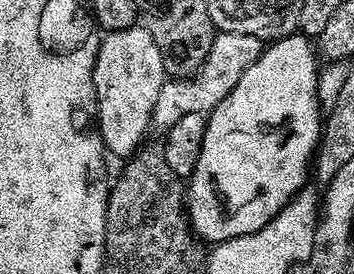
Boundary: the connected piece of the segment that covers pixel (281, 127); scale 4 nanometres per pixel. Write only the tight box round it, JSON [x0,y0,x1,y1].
[185,34,321,245]

